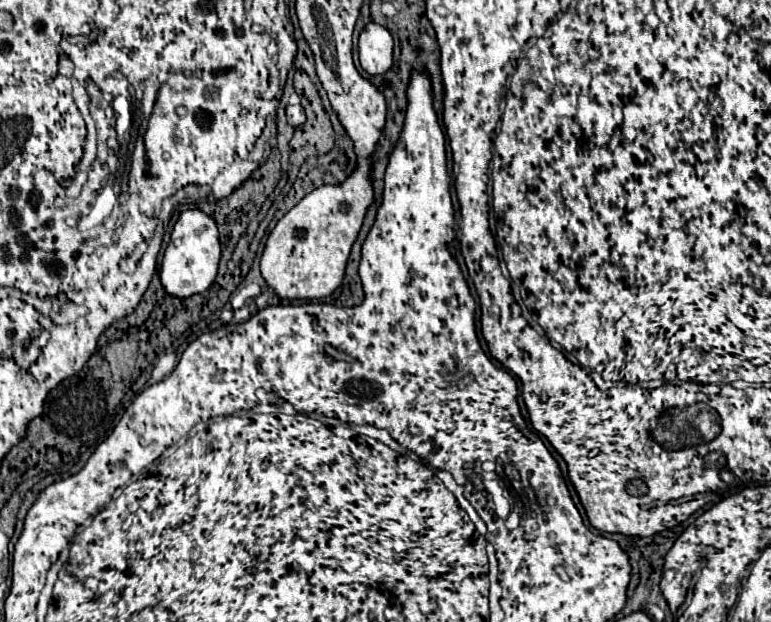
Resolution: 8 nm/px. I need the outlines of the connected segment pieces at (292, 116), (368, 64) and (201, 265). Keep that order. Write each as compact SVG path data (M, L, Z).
M288 105L285 111L288 123L294 128L306 121L306 115L301 105Z
M367 24L359 36L359 64L371 74L385 74L393 64L393 38L385 26Z
M199 208L183 210L173 226L171 242L163 254L163 264L159 272L167 294L185 298L205 292L217 276L219 256L221 256L221 244L219 244L219 230L215 220Z

